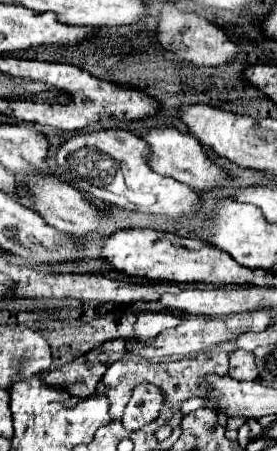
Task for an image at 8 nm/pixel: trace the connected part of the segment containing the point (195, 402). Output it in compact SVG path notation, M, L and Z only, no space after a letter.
M193 397L188 399L187 401L184 401L181 407L179 408L179 411L183 415L187 415L188 413L200 407L206 407L206 399L200 397Z

